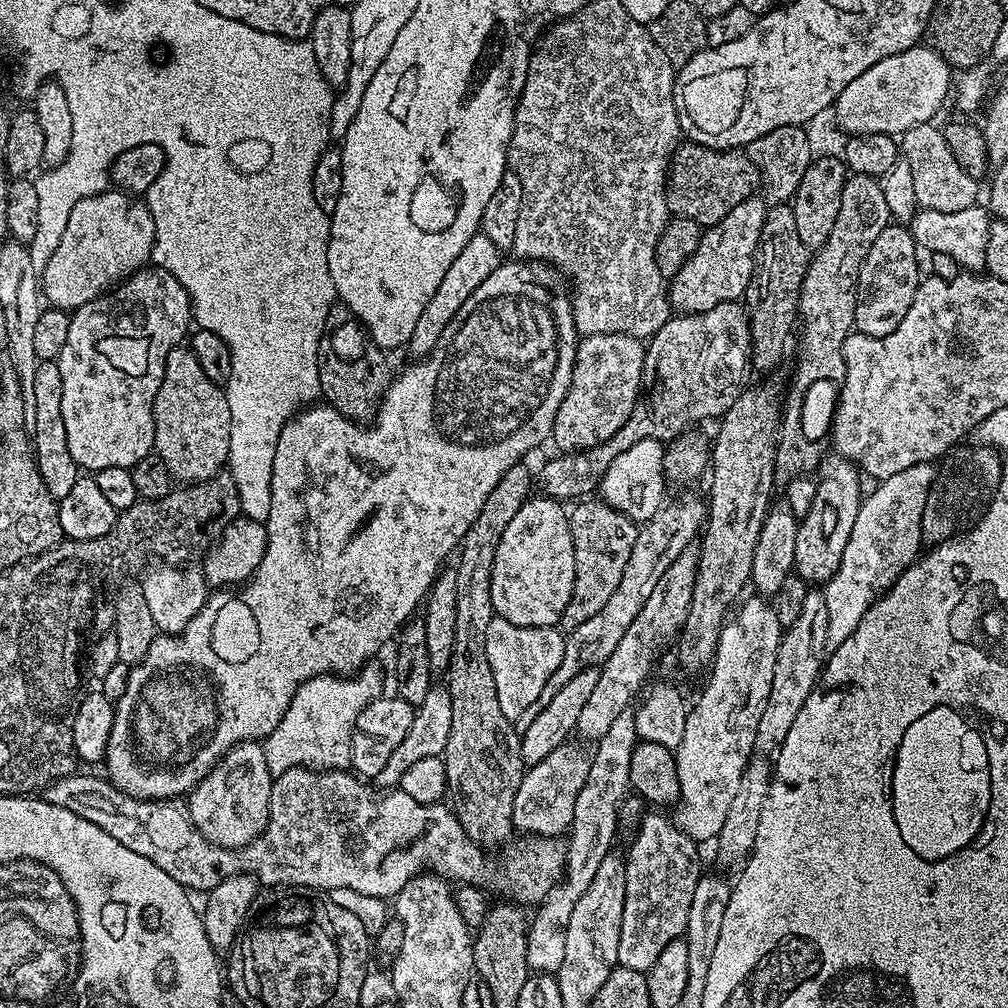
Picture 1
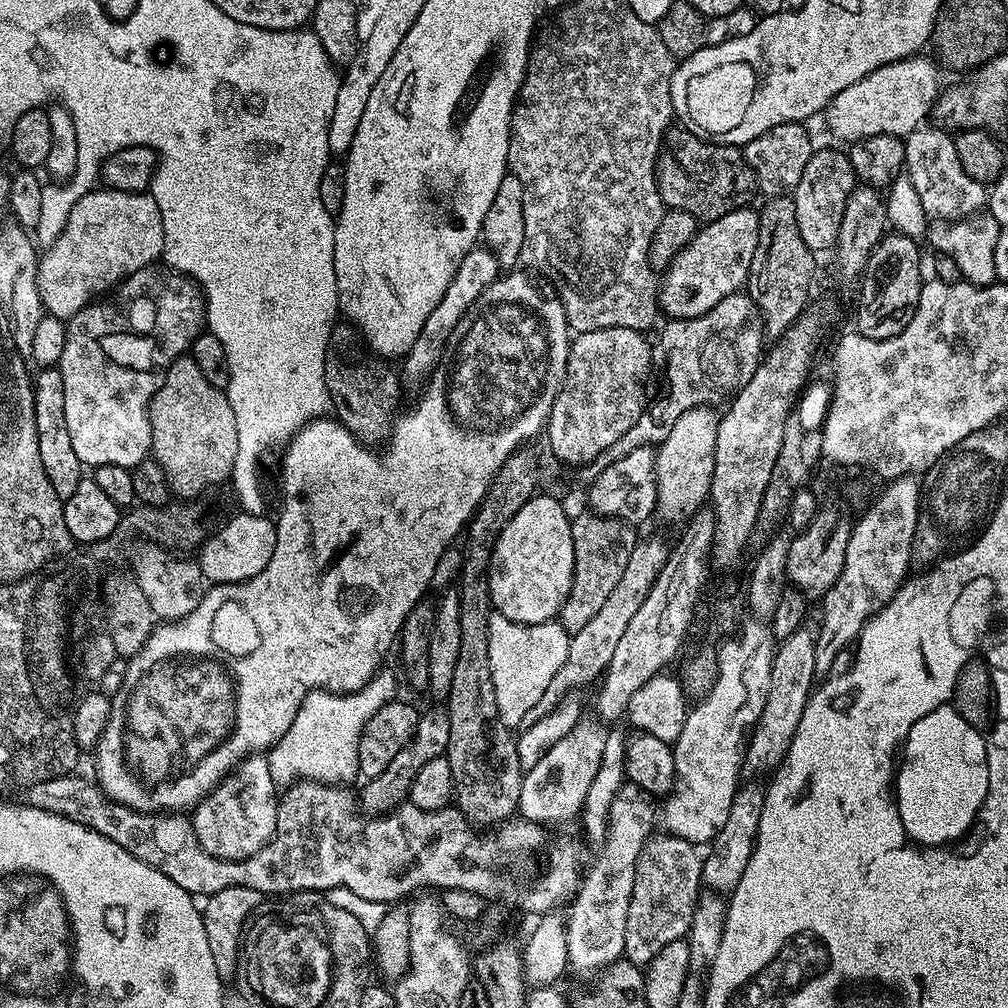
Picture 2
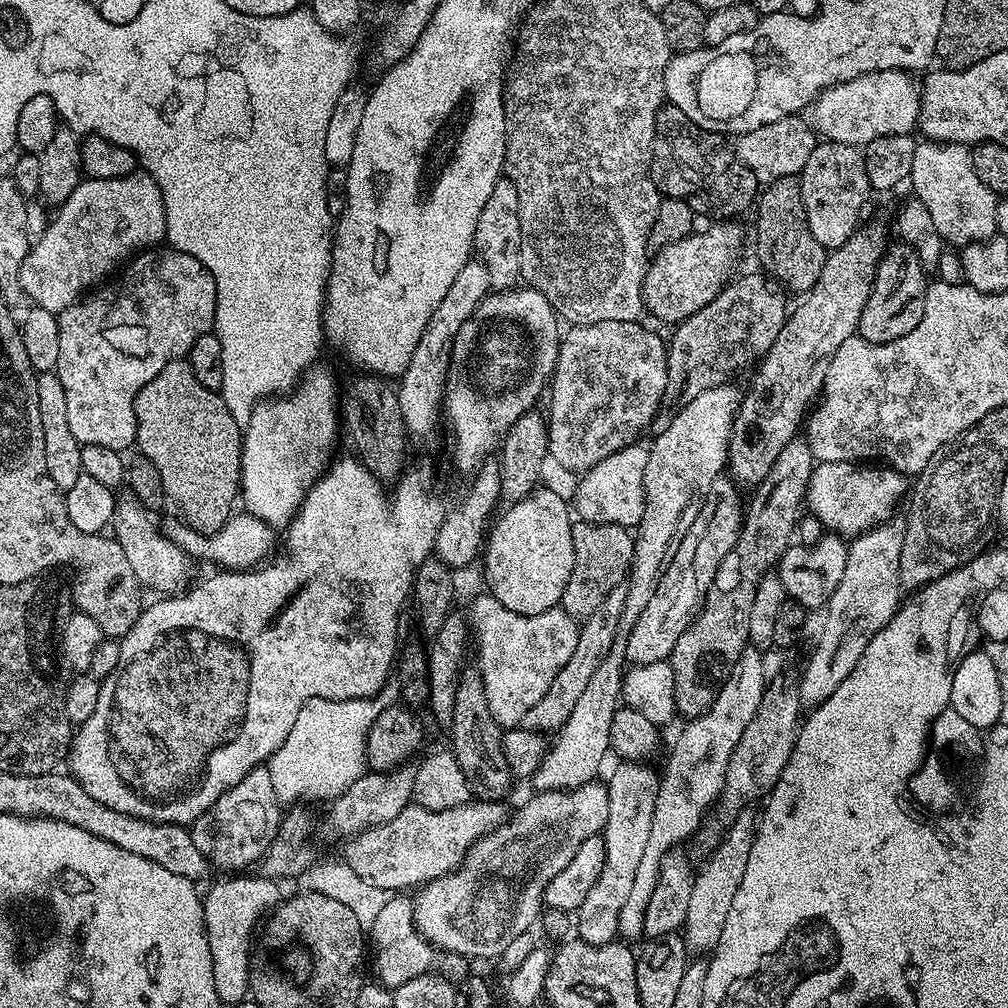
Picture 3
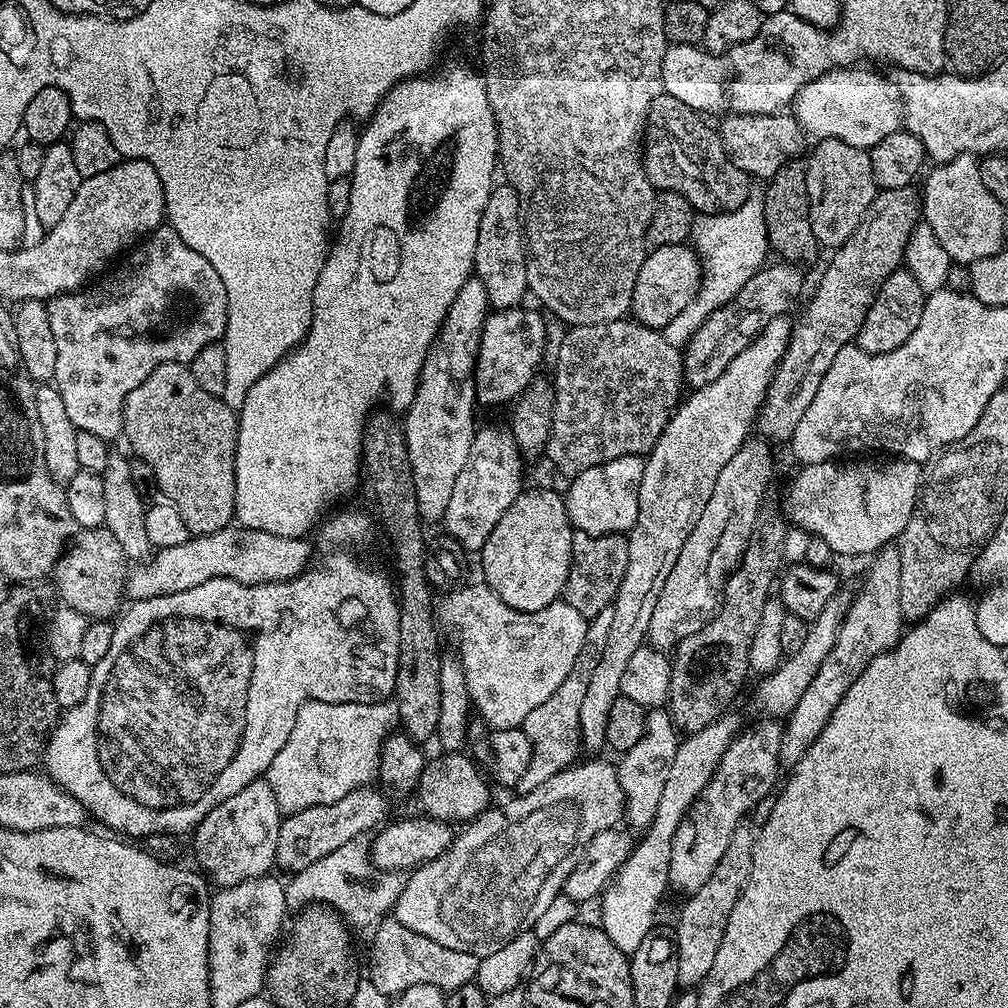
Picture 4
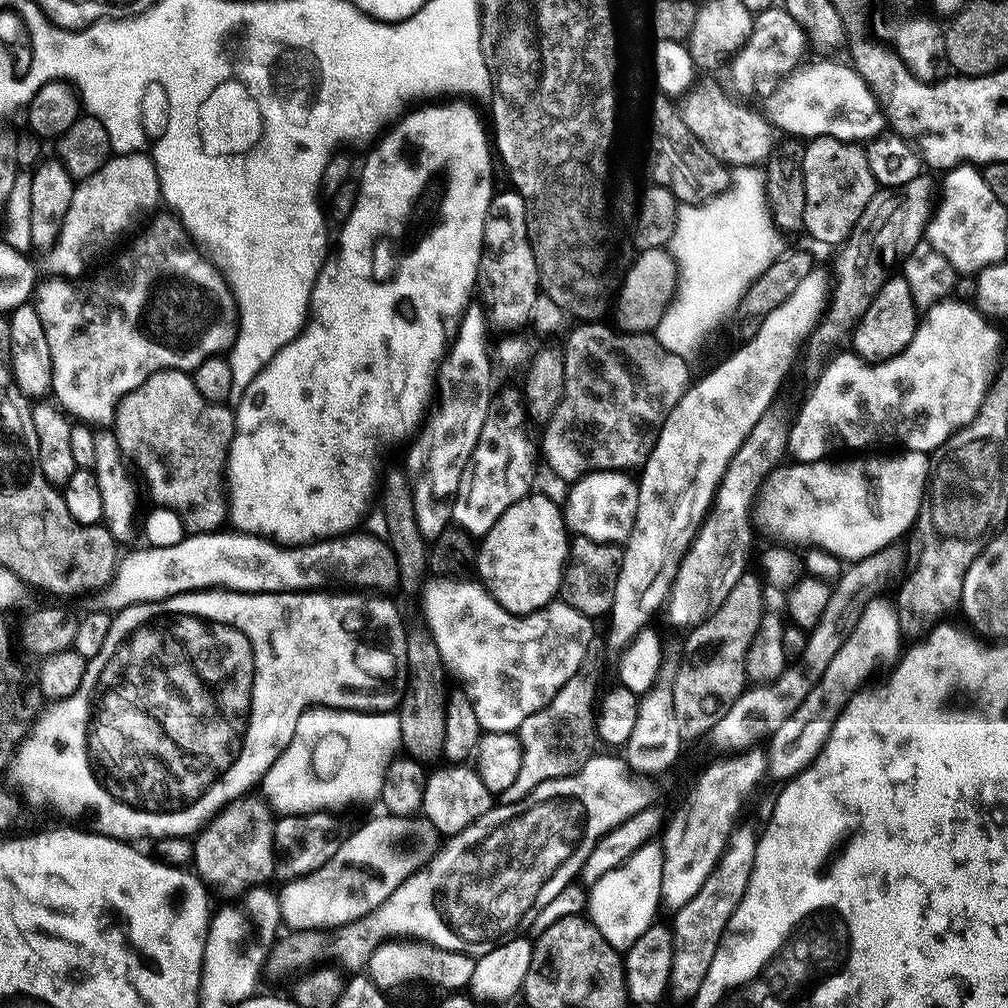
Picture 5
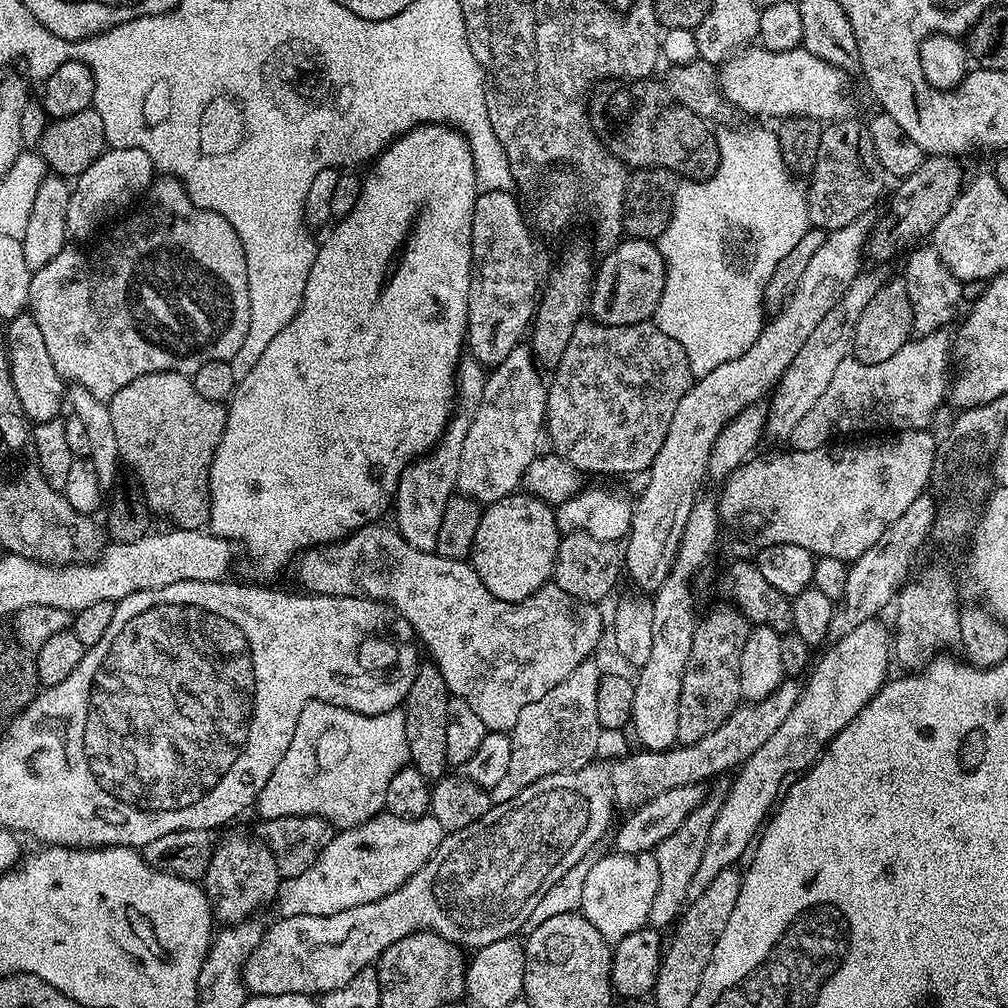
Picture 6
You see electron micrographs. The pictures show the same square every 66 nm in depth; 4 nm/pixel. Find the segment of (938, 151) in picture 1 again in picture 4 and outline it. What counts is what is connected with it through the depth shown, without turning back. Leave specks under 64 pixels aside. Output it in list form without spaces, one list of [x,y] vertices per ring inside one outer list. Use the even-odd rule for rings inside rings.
[[[972,154],[955,156],[952,160],[937,163],[933,168],[936,169],[928,177],[923,177],[922,216],[934,230],[942,250],[946,250],[955,263],[965,266],[1001,251],[1005,247],[1006,208],[998,203],[990,190],[986,190],[986,186],[982,186],[977,157]]]

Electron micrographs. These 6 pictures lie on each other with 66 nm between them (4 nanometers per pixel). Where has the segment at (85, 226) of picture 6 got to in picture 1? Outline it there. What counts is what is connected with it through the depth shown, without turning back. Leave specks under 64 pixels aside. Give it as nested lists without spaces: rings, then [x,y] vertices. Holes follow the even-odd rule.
[[[105,190],[73,206],[60,244],[40,272],[40,288],[51,307],[75,311],[151,261],[156,241],[153,215],[138,201],[123,191]]]

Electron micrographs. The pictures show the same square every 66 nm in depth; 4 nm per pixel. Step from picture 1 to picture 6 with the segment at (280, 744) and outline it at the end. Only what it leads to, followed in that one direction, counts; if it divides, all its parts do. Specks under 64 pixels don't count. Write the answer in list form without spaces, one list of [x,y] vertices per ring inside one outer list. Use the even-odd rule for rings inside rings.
[[[312,700],[299,712],[299,718],[292,730],[290,747],[282,756],[281,762],[267,779],[268,792],[276,792],[276,810],[270,812],[274,817],[310,816],[310,810],[342,808],[342,792],[370,792],[370,758],[376,752],[390,752],[392,766],[405,767],[408,760],[408,743],[405,734],[405,718],[401,709],[392,709],[382,715],[368,716],[360,712],[346,710],[344,707]]]

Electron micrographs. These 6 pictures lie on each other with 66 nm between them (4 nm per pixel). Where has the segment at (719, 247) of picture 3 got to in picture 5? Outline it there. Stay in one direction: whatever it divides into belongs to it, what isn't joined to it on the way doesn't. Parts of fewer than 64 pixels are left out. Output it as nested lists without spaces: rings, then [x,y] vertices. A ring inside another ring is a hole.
[[[667,247],[645,248],[635,253],[632,265],[624,272],[624,281],[616,292],[616,321],[617,329],[626,332],[647,332],[651,333],[662,322],[662,314],[670,306],[673,296],[676,295],[678,287],[678,264],[672,259],[672,253]]]

